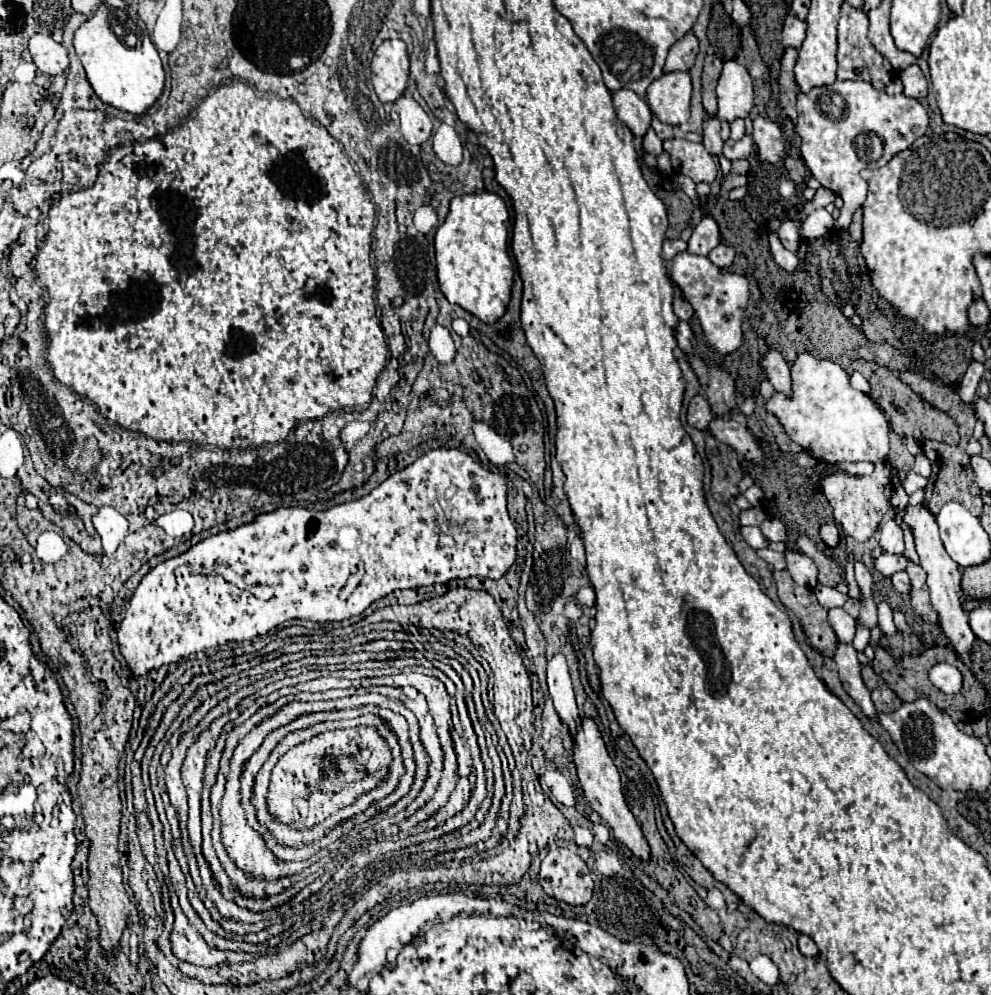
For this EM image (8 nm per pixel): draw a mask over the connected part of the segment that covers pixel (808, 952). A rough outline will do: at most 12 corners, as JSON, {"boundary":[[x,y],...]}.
{"boundary":[[800,934],[798,946],[804,956],[818,956],[810,936]]}

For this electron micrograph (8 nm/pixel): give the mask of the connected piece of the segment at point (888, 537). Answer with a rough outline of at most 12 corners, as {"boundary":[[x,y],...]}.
{"boundary":[[893,519],[881,528],[885,554],[903,554],[903,531]]}

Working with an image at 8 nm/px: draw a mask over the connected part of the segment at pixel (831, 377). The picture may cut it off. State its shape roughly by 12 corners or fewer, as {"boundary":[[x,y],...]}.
{"boundary":[[800,354],[766,402],[814,458],[878,462],[888,420],[830,360]]}

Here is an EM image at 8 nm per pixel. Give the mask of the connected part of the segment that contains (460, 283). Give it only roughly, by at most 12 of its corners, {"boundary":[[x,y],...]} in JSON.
{"boundary":[[456,196],[436,230],[442,294],[486,324],[510,302],[510,214]]}

